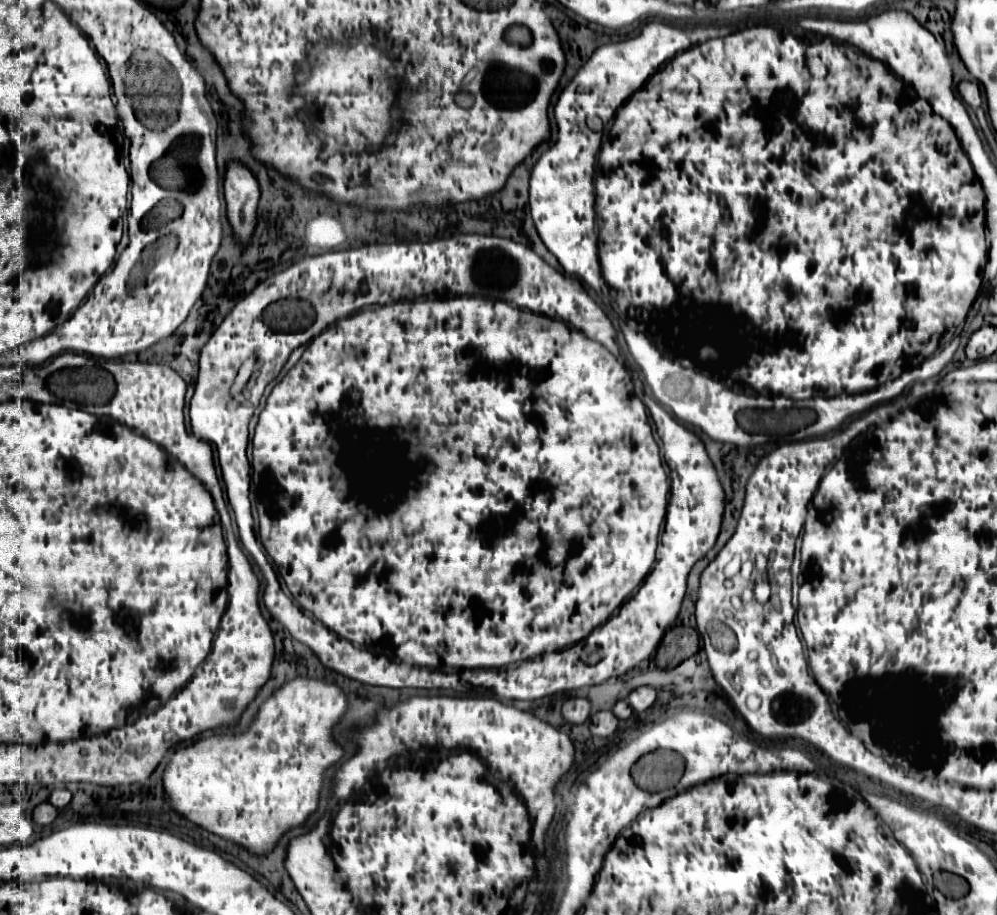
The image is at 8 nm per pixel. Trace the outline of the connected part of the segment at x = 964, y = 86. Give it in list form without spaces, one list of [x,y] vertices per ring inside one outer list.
[[[961,81],[961,83],[957,85],[957,91],[959,91],[961,99],[963,99],[967,105],[971,105],[973,109],[981,105],[981,91],[979,91],[979,85],[977,85],[975,81]]]

